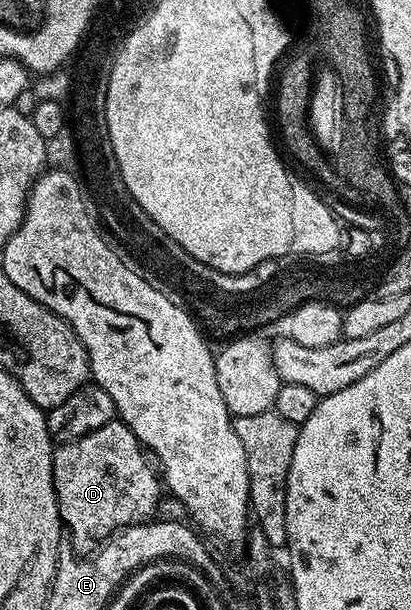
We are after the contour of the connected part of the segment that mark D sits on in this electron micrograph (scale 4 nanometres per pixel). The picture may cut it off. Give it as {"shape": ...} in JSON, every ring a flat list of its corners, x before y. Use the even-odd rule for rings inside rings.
{"shape":[[122,421,106,423,101,425,101,429,93,429,80,439,60,443,54,448,54,452,53,485,59,502,59,517,66,534,67,531,71,534,70,546,76,552,86,552,83,550,90,543,102,544,116,531,156,518,158,511,155,510,159,507,159,487,161,491,160,476,139,438]]}

